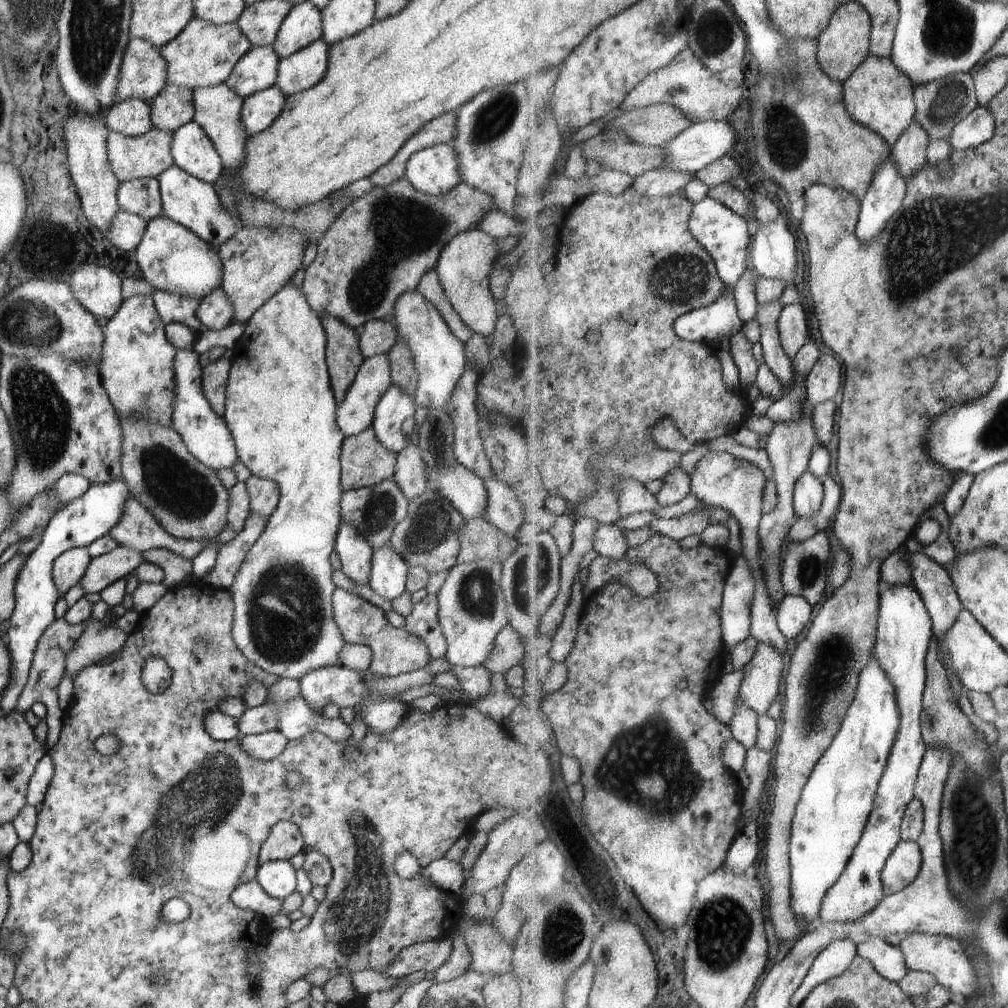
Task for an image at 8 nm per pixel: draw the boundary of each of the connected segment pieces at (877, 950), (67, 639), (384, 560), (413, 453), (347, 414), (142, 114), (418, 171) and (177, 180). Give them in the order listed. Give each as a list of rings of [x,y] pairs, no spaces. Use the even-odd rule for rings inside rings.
[[[873,938],[858,944],[858,955],[872,960],[878,972],[892,982],[901,983],[911,971],[904,951],[898,945],[890,944],[886,938]]]
[[[100,600],[92,607],[90,617],[84,622],[80,622],[80,624],[71,625],[63,618],[56,619],[48,628],[46,628],[46,630],[44,630],[44,634],[40,636],[40,640],[37,642],[28,680],[21,692],[15,710],[22,713],[30,711],[30,708],[32,708],[32,705],[36,702],[44,703],[46,705],[46,716],[44,716],[44,721],[46,722],[46,726],[48,726],[48,732],[44,742],[44,750],[46,750],[46,753],[58,742],[62,728],[64,710],[60,709],[58,705],[56,689],[58,688],[58,684],[60,684],[60,680],[62,680],[62,676],[64,676],[64,660],[74,649],[74,644],[76,644],[78,638],[82,636],[83,631],[86,629],[86,622],[88,622],[90,618],[92,618],[92,620],[103,621],[103,618],[110,609],[111,607],[105,601]]]
[[[388,541],[372,550],[372,570],[368,585],[376,594],[392,602],[406,592],[408,570],[406,560],[394,552]]]
[[[409,443],[398,455],[392,480],[396,482],[398,490],[406,496],[406,500],[414,500],[426,492],[426,464],[420,456],[419,445]]]
[[[380,353],[364,359],[354,377],[354,382],[348,388],[346,396],[344,396],[344,400],[336,407],[336,422],[340,432],[345,437],[358,436],[358,434],[372,426],[376,406],[382,400],[382,396],[386,394],[390,383],[391,368],[388,354]]]
[[[128,98],[114,105],[105,116],[107,128],[122,136],[139,137],[152,130],[150,106],[138,98]]]
[[[448,143],[425,148],[406,160],[404,179],[427,195],[446,194],[461,183],[458,152]]]
[[[174,164],[166,168],[162,174],[158,174],[155,179],[160,184],[163,214],[184,228],[190,229],[204,242],[209,242],[213,247],[220,246],[239,231],[241,220],[220,204],[218,192],[214,190],[213,185],[195,179]]]

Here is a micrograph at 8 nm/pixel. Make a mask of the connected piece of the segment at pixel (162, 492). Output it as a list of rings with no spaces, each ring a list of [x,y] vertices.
[[[124,416],[119,418],[119,425],[122,432],[121,477],[125,479],[130,496],[147,508],[152,518],[174,538],[187,541],[216,538],[226,526],[228,516],[228,489],[220,482],[217,471],[196,460],[171,426]]]

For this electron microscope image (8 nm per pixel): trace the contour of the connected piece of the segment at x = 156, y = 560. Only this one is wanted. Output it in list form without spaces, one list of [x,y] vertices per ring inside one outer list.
[[[160,548],[142,552],[142,558],[144,558],[144,563],[154,564],[154,566],[162,568],[164,573],[162,584],[166,588],[183,583],[187,576],[190,575],[191,567],[193,566],[190,560],[186,560],[182,556],[176,556],[170,550]]]

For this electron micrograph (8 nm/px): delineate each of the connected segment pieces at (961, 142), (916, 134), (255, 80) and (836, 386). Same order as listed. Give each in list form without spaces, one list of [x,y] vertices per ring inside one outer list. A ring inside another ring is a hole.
[[[978,106],[966,120],[962,120],[952,134],[952,148],[956,151],[978,150],[996,136],[996,116],[986,106]]]
[[[916,119],[909,130],[893,146],[894,158],[902,170],[902,176],[905,176],[907,181],[912,180],[916,172],[920,172],[922,168],[930,166],[926,153],[930,142],[932,140],[930,140],[928,130]]]
[[[272,45],[251,47],[250,52],[234,65],[226,86],[242,98],[272,88],[278,78],[280,59]]]
[[[821,354],[820,360],[806,378],[806,388],[812,406],[820,406],[836,398],[836,392],[840,394],[842,386],[844,386],[844,372],[840,362],[836,364],[836,358],[830,354]]]

